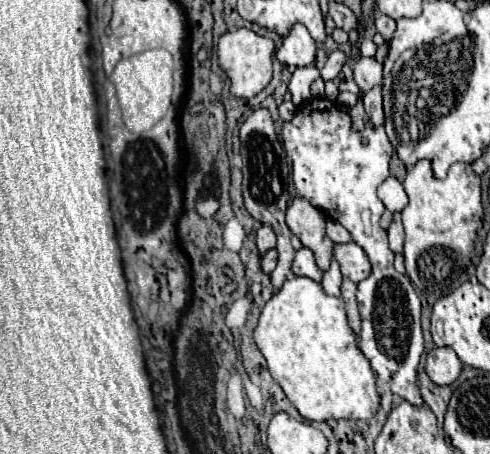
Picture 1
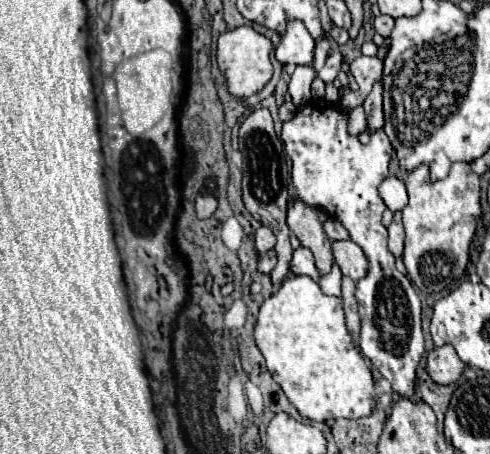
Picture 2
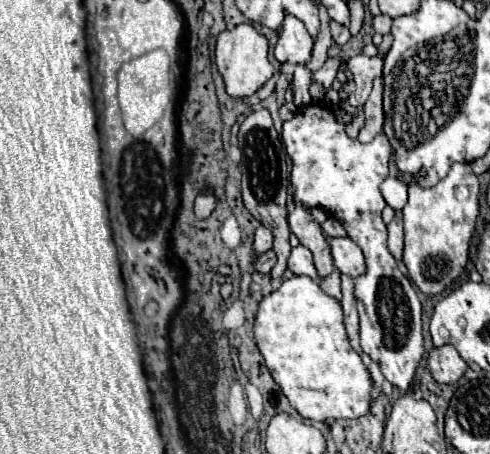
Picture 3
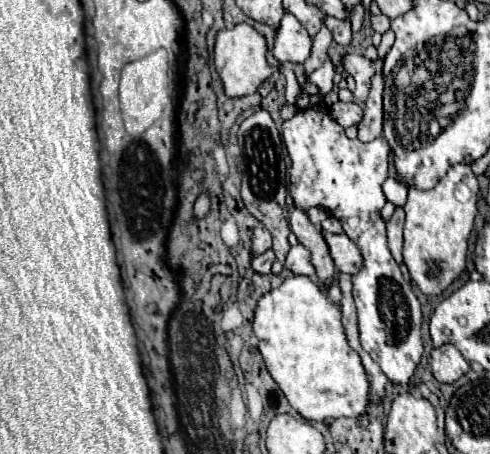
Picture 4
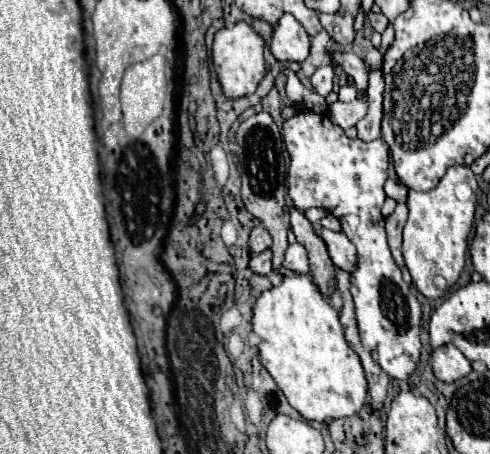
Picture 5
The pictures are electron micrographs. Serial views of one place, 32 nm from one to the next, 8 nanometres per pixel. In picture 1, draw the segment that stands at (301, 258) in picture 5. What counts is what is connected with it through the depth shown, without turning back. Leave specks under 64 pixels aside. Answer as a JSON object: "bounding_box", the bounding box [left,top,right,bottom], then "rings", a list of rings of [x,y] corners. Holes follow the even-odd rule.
{"bounding_box":[292,248,324,282],"rings":[[[302,248],[302,250],[296,252],[296,260],[292,264],[292,272],[296,276],[306,276],[306,278],[310,278],[314,282],[320,282],[322,276],[324,276],[324,272],[316,264],[316,258],[314,258],[312,250],[308,250],[308,248]]]}

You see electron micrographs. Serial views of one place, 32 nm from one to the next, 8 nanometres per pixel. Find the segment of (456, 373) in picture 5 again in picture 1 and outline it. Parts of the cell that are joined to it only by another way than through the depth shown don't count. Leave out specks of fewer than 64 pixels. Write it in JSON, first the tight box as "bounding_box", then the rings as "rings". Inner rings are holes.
{"bounding_box":[426,348,462,386],"rings":[[[434,348],[426,356],[426,374],[438,386],[452,384],[462,370],[462,362],[458,360],[452,348]]]}

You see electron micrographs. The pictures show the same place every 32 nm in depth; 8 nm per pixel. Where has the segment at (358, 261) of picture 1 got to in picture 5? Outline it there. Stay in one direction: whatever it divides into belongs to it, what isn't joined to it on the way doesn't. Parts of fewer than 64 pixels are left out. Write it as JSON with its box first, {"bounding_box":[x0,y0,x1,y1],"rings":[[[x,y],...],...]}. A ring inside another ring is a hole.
{"bounding_box":[318,228,358,272],"rings":[[[318,228],[318,234],[322,236],[322,240],[328,246],[328,254],[334,262],[336,268],[344,270],[344,272],[354,272],[358,266],[358,250],[356,246],[348,240],[348,236],[344,236],[342,232],[328,232],[326,228]]]}

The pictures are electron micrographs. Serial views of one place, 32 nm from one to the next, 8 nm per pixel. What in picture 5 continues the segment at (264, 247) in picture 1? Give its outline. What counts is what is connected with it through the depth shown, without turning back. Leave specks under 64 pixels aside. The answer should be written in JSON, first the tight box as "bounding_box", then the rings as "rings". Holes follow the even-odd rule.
{"bounding_box":[250,224,272,254],"rings":[[[262,224],[254,226],[252,232],[250,232],[250,250],[252,250],[252,254],[260,254],[260,252],[268,250],[270,246],[272,246],[272,238],[270,238],[268,230]]]}

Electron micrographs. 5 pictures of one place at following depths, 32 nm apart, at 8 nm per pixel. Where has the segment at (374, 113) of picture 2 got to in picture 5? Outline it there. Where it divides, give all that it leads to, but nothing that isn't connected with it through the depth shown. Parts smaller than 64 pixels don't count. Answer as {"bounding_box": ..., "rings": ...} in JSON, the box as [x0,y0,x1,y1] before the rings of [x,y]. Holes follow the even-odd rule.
{"bounding_box":[356,70,384,142],"rings":[[[374,70],[368,80],[368,112],[366,116],[356,124],[358,138],[364,142],[380,138],[380,122],[383,118],[383,92],[384,77],[380,70]]]}

